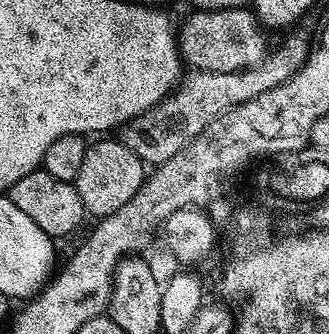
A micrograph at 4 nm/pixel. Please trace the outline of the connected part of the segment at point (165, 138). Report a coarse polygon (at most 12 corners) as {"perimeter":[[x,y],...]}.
{"perimeter":[[295,29],[256,68],[195,70],[120,140],[172,160],[224,112],[289,81],[312,41]]}

